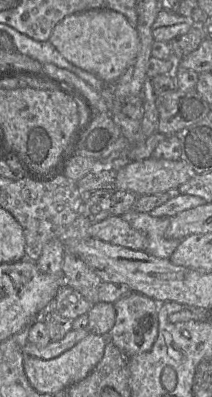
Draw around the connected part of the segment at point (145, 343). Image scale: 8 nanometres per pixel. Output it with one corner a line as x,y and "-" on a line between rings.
132,292
113,305
116,321
109,332
113,344
126,358
149,352
158,337
159,303
143,294

